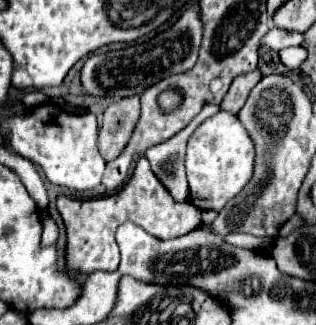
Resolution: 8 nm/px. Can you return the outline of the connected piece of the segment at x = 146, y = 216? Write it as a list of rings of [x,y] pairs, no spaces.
[[[145,156],[137,160],[135,172],[129,184],[117,194],[111,194],[105,198],[93,198],[93,200],[73,200],[67,196],[59,196],[57,208],[63,216],[63,222],[67,226],[67,236],[69,236],[67,264],[73,272],[83,270],[83,274],[91,274],[95,270],[116,270],[118,268],[120,251],[115,242],[115,230],[119,224],[127,220],[135,220],[137,224],[143,224],[143,228],[159,240],[171,240],[171,238],[185,236],[191,230],[199,228],[199,222],[201,222],[199,208],[195,208],[191,202],[179,204],[171,198],[171,194],[167,194],[167,188],[149,170],[149,162]]]

